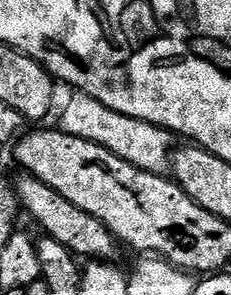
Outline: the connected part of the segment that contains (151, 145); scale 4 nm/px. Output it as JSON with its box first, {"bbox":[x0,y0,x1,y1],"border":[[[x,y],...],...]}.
{"bbox":[59,92,175,175],"border":[[[74,92],[72,96],[73,98],[66,103],[59,121],[59,127],[64,133],[87,139],[91,143],[99,143],[107,147],[107,151],[119,155],[119,159],[148,173],[165,175],[170,172],[175,137],[169,130],[147,123],[143,119],[131,119],[131,115],[119,115],[103,107],[99,99],[91,99],[86,93]]]}

